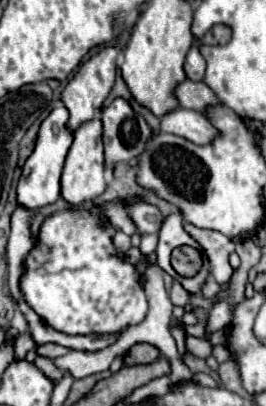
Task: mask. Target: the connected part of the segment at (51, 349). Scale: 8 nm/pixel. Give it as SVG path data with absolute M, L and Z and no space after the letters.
M46 343L46 345L40 345L38 347L38 355L46 355L50 359L60 357L60 355L66 355L68 351L70 351L68 347L62 347L62 345L56 345L56 343Z

